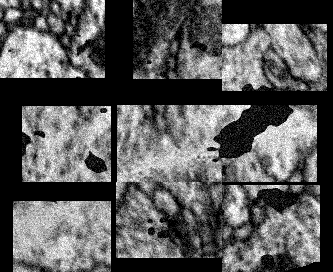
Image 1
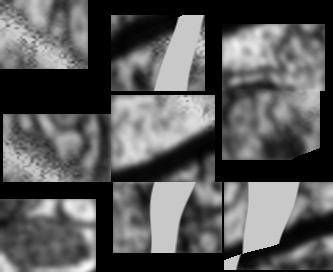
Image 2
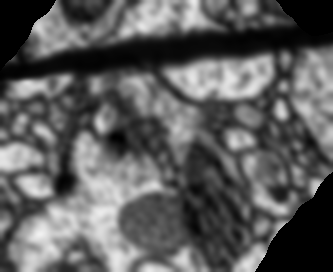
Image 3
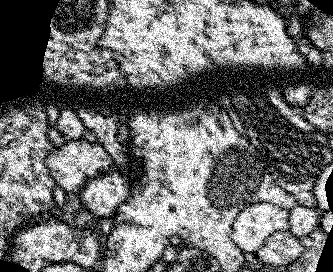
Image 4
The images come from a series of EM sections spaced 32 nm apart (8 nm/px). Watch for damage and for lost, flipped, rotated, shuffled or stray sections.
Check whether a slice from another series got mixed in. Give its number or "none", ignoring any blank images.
none

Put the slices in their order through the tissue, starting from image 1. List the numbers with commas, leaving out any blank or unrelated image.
1, 2, 4, 3

